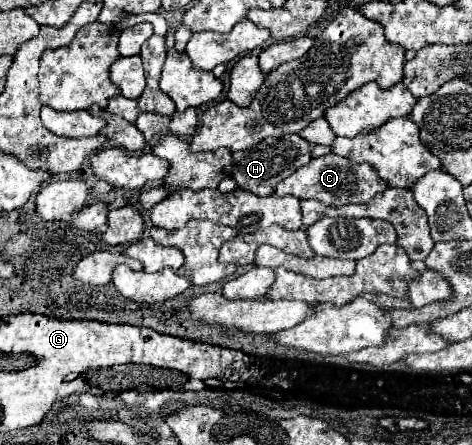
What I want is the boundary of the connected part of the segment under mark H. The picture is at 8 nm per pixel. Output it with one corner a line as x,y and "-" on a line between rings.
299,135
271,137
263,139
263,143
257,143
251,149
233,153
233,179
245,191
253,191
255,195
271,195
275,193
275,185
279,183
279,179
285,179
291,171
307,165
309,161
311,161
311,143
307,143

